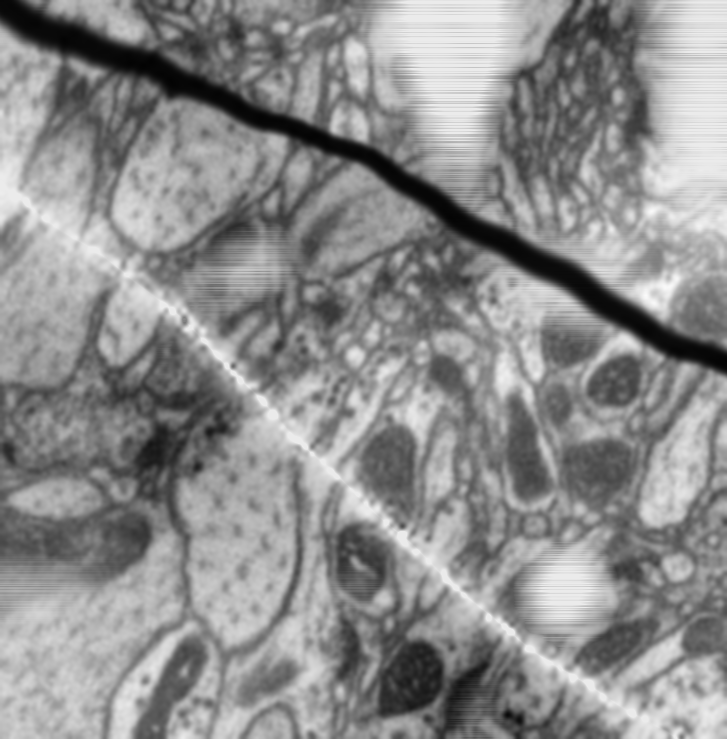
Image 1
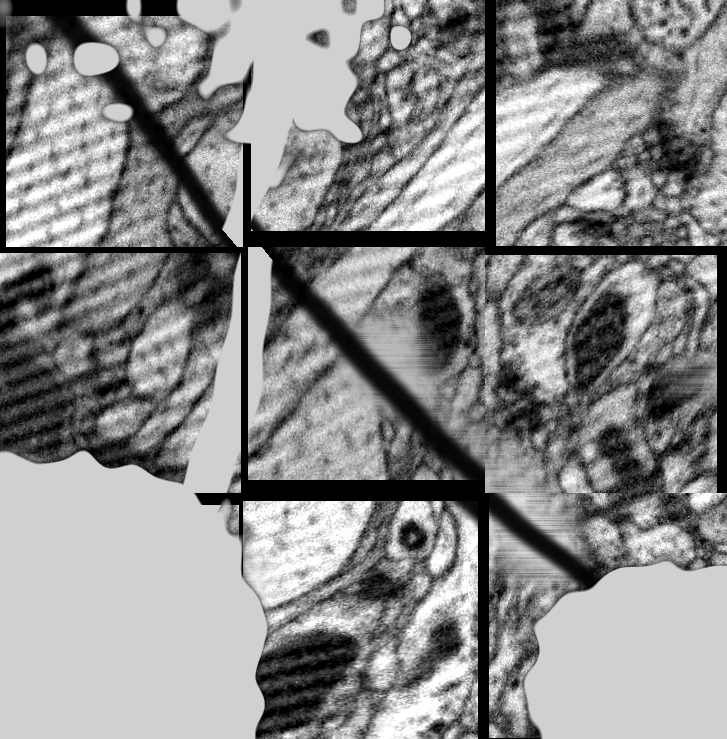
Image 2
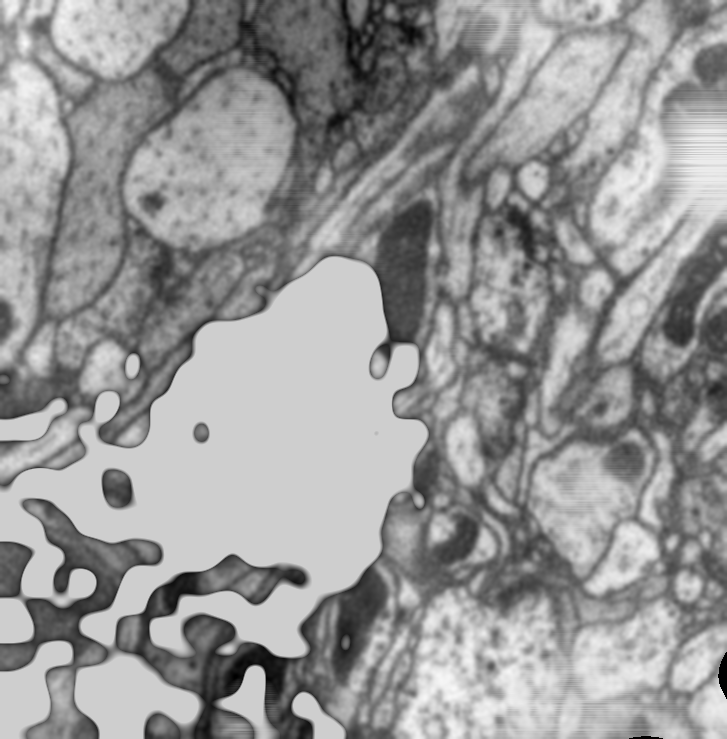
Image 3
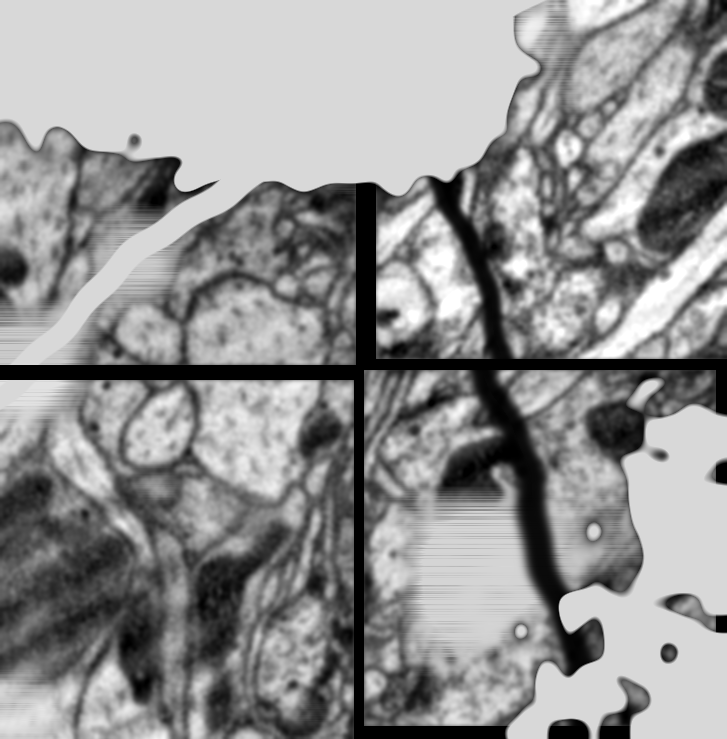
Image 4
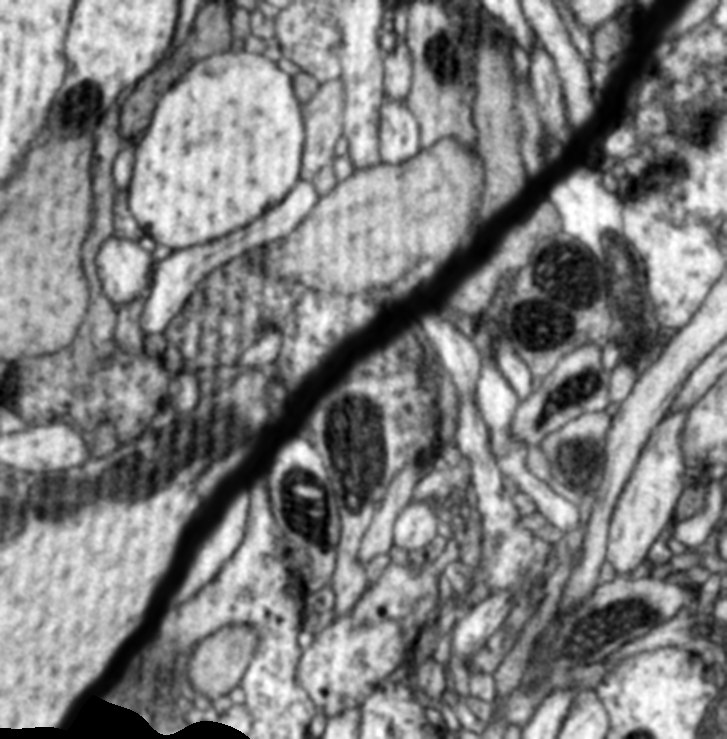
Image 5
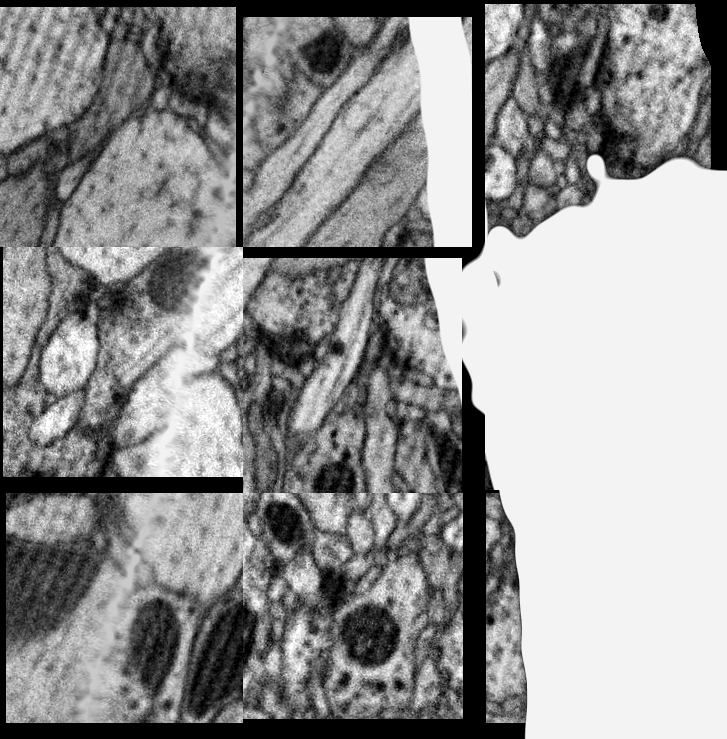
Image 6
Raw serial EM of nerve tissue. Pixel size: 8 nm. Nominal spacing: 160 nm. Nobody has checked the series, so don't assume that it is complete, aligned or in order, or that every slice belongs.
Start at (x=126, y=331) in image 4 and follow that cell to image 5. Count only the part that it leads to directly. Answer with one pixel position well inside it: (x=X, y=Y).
(x=123, y=265)

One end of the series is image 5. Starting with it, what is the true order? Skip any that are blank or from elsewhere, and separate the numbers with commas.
5, 1, 6, 2, 3, 4

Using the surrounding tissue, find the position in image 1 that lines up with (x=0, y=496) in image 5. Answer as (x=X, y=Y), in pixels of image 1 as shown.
(x=7, y=546)

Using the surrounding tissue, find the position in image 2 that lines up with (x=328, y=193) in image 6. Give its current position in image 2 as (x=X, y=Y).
(x=443, y=198)

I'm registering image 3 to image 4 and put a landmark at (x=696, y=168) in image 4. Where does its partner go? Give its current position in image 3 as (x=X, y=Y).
(x=659, y=188)

